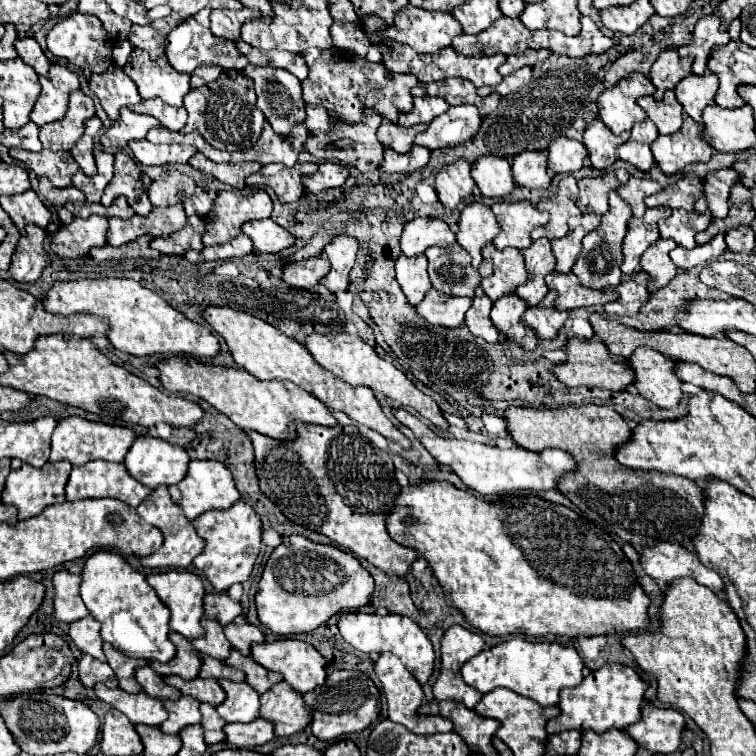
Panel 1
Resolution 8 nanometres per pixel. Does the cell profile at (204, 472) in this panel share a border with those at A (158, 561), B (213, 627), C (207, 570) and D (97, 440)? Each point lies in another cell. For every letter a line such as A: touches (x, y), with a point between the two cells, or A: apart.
A: touches (177, 505)
B: apart
C: touches (216, 509)
D: apart

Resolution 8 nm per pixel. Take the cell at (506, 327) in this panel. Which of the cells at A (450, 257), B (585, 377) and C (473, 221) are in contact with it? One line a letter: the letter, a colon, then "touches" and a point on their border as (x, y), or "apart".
A: apart
B: apart
C: apart

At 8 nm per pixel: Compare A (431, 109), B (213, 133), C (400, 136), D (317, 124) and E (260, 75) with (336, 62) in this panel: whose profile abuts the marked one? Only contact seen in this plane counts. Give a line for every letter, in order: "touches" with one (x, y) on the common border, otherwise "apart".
A: touches (406, 113)
B: apart
C: touches (389, 121)
D: touches (320, 107)
E: touches (302, 93)

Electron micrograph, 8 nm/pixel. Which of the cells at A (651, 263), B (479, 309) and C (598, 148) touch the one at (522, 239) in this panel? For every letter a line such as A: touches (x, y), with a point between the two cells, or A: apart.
A: apart
B: apart
C: apart

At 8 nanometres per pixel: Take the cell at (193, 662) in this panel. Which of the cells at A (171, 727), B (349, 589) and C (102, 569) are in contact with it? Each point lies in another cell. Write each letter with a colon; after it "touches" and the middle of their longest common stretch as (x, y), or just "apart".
A: apart
B: apart
C: touches (172, 656)

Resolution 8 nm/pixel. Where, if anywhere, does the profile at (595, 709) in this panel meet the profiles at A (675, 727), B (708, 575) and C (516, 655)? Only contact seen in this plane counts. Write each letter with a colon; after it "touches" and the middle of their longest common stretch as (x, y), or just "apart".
A: touches (637, 721)
B: apart
C: touches (568, 687)

